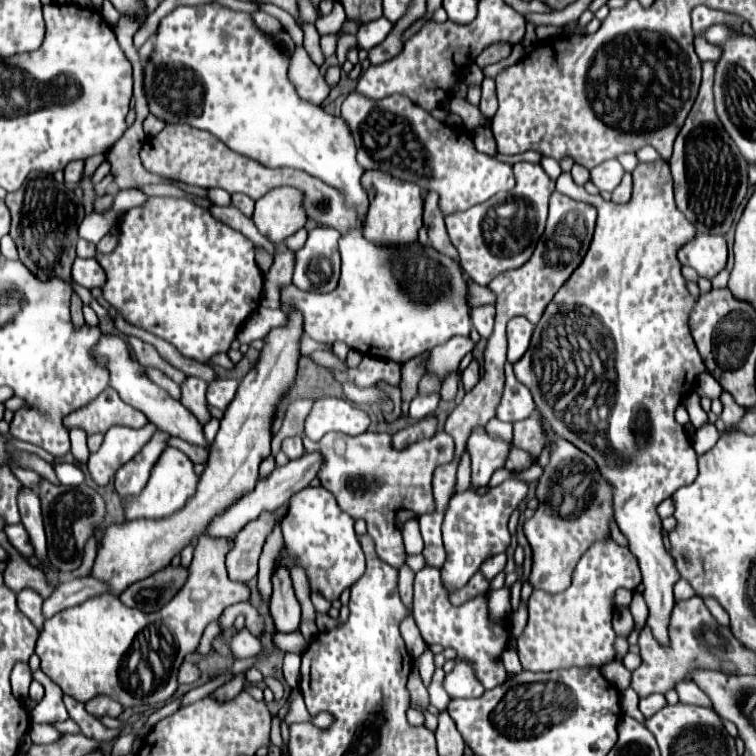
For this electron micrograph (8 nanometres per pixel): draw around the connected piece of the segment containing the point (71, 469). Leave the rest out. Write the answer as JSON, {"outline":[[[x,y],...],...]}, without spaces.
{"outline":[[[57,463],[55,465],[55,473],[57,479],[61,481],[61,485],[81,485],[85,481],[85,473],[81,471],[81,467],[73,465],[73,463]]]}

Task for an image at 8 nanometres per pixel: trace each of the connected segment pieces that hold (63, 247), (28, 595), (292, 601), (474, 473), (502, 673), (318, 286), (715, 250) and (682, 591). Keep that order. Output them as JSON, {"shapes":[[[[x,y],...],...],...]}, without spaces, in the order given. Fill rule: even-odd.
{"shapes":[[[[33,171],[25,181],[21,191],[9,193],[5,199],[11,211],[11,237],[19,251],[19,261],[29,267],[29,271],[41,279],[63,279],[71,285],[71,263],[75,259],[77,227],[85,217],[83,205],[71,189],[57,183],[53,175]]],[[[23,589],[17,593],[17,607],[21,609],[23,615],[27,615],[33,623],[41,623],[41,603],[43,597],[39,597],[31,589]]],[[[277,565],[271,581],[273,581],[271,615],[273,615],[277,631],[281,631],[281,633],[297,631],[299,619],[301,619],[301,607],[299,607],[299,601],[295,599],[289,571],[283,565]]],[[[475,427],[467,439],[471,457],[471,489],[485,487],[497,469],[505,467],[513,443],[501,437],[491,437],[485,427]]],[[[423,567],[415,573],[413,581],[413,617],[421,631],[421,637],[427,645],[441,645],[451,647],[457,651],[457,657],[463,659],[477,675],[485,689],[493,689],[507,679],[507,671],[503,667],[503,651],[509,643],[509,619],[493,621],[489,615],[489,595],[481,593],[463,605],[455,607],[447,599],[447,591],[441,583],[439,569]]],[[[315,227],[303,249],[295,253],[293,283],[303,291],[329,293],[339,281],[339,231]]],[[[695,235],[679,249],[677,259],[681,265],[693,267],[701,277],[711,279],[727,263],[727,241],[721,235]]],[[[683,579],[679,580],[674,585],[673,593],[675,601],[687,600],[691,597],[696,596],[691,585]]]]}

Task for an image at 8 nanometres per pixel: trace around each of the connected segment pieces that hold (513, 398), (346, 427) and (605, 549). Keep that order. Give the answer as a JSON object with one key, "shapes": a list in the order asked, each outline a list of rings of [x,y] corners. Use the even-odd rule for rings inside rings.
{"shapes":[[[[507,363],[504,367],[505,384],[503,395],[501,395],[501,403],[495,409],[497,419],[507,421],[507,423],[515,423],[521,419],[527,419],[533,415],[535,411],[535,403],[531,397],[531,391],[519,383],[513,375],[513,365]]],[[[337,397],[315,399],[315,405],[305,419],[305,435],[313,441],[319,441],[329,431],[359,435],[365,433],[367,427],[369,415],[349,401]]],[[[613,537],[609,539],[599,539],[595,541],[579,559],[577,567],[573,569],[571,575],[571,585],[561,591],[561,593],[547,593],[543,589],[535,589],[529,597],[529,621],[525,625],[525,631],[521,637],[517,637],[517,649],[519,649],[519,659],[523,669],[527,671],[555,671],[555,669],[565,669],[565,667],[585,667],[585,665],[595,665],[603,667],[613,661],[613,641],[615,641],[615,631],[611,627],[611,617],[613,617],[613,597],[617,589],[631,589],[641,583],[641,571],[637,567],[637,559],[629,555],[627,547],[621,547],[615,543]]]]}

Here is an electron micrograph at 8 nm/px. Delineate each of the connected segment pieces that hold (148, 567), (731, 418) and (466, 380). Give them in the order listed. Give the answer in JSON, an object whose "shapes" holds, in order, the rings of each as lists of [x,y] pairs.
{"shapes":[[[[291,315],[289,327],[277,327],[265,337],[267,345],[261,351],[259,363],[239,381],[235,399],[225,409],[221,427],[213,441],[213,447],[217,447],[217,455],[207,461],[207,467],[199,477],[197,495],[193,495],[193,499],[177,515],[161,521],[123,521],[117,525],[107,525],[103,529],[103,537],[97,545],[97,557],[89,571],[89,577],[105,583],[111,595],[119,597],[129,585],[167,567],[171,559],[189,545],[189,539],[193,539],[193,535],[197,535],[197,531],[201,531],[201,527],[205,527],[205,523],[209,523],[209,519],[217,515],[217,511],[221,511],[221,507],[229,507],[229,503],[237,499],[241,491],[247,491],[249,487],[253,487],[253,483],[257,483],[259,465],[265,455],[271,453],[269,443],[275,407],[281,401],[285,389],[295,379],[299,361],[297,341],[301,333],[301,319],[297,319],[297,315]]],[[[727,391],[721,395],[721,403],[723,403],[723,423],[739,423],[747,413],[747,409],[737,405]]],[[[473,359],[469,363],[469,367],[461,373],[461,379],[463,379],[463,385],[465,385],[467,391],[479,381],[479,363],[477,363],[477,359]]]]}

